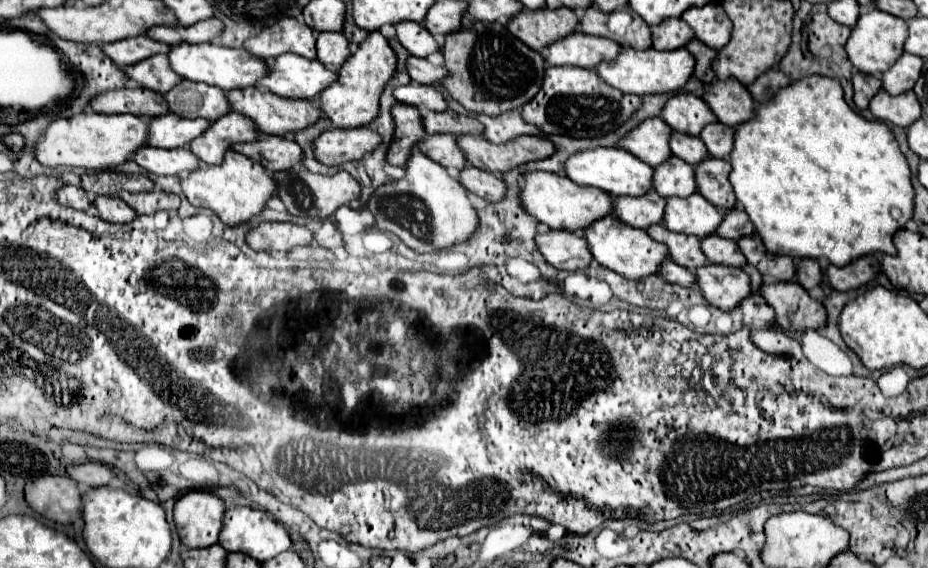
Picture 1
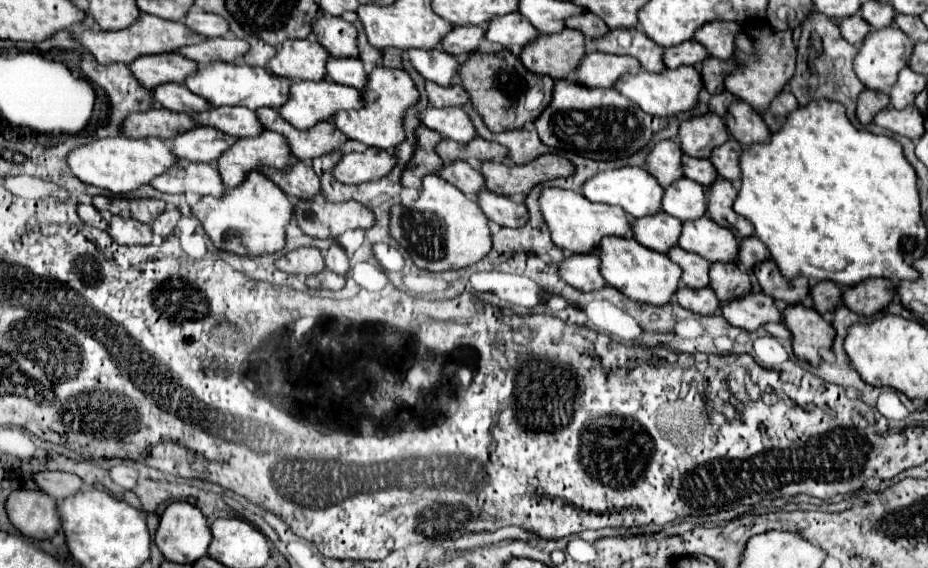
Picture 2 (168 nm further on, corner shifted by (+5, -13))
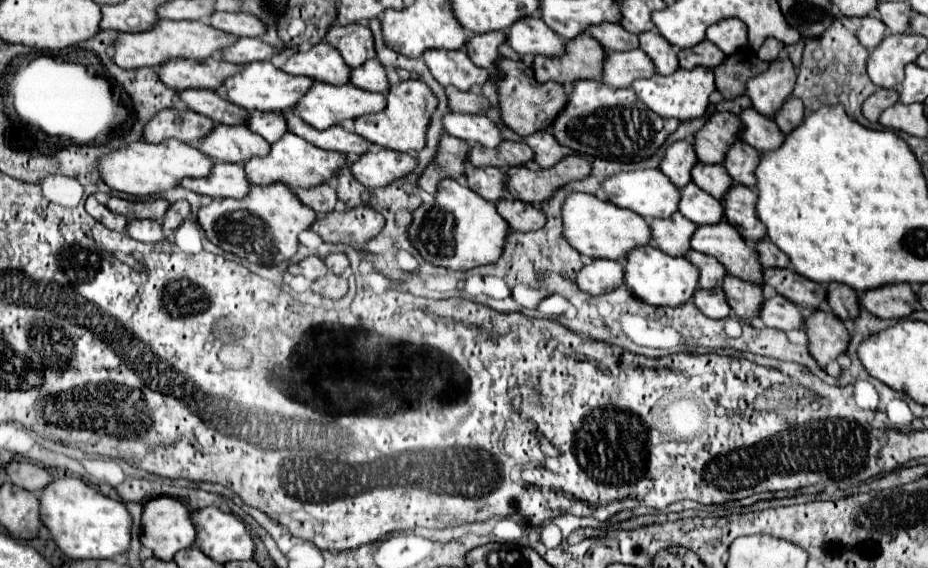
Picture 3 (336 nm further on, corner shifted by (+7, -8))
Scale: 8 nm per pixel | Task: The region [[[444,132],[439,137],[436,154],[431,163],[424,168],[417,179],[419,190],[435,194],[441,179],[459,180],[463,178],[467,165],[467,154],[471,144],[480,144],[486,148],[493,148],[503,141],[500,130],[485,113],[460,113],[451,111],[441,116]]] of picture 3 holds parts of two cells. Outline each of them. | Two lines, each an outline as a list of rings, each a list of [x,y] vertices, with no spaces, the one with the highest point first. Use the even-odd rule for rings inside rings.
[[[451,111],[441,116],[445,133],[468,144],[493,148],[503,141],[500,130],[485,113],[460,113]]]
[[[443,132],[439,137],[436,154],[417,179],[419,190],[435,194],[441,179],[463,178],[470,144]]]

